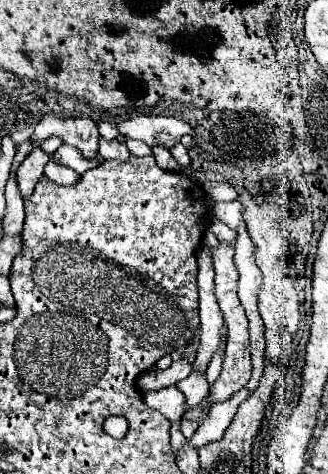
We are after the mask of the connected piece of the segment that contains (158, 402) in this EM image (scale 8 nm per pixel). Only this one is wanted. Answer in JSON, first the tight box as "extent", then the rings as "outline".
{"extent":[142,386,186,452],"outline":[[[168,386],[167,388],[160,388],[160,390],[144,392],[142,400],[150,408],[158,410],[160,414],[164,414],[172,422],[172,450],[178,452],[182,448],[182,444],[186,442],[186,438],[180,432],[180,422],[182,422],[184,412],[186,412],[184,394],[176,386]]]}

